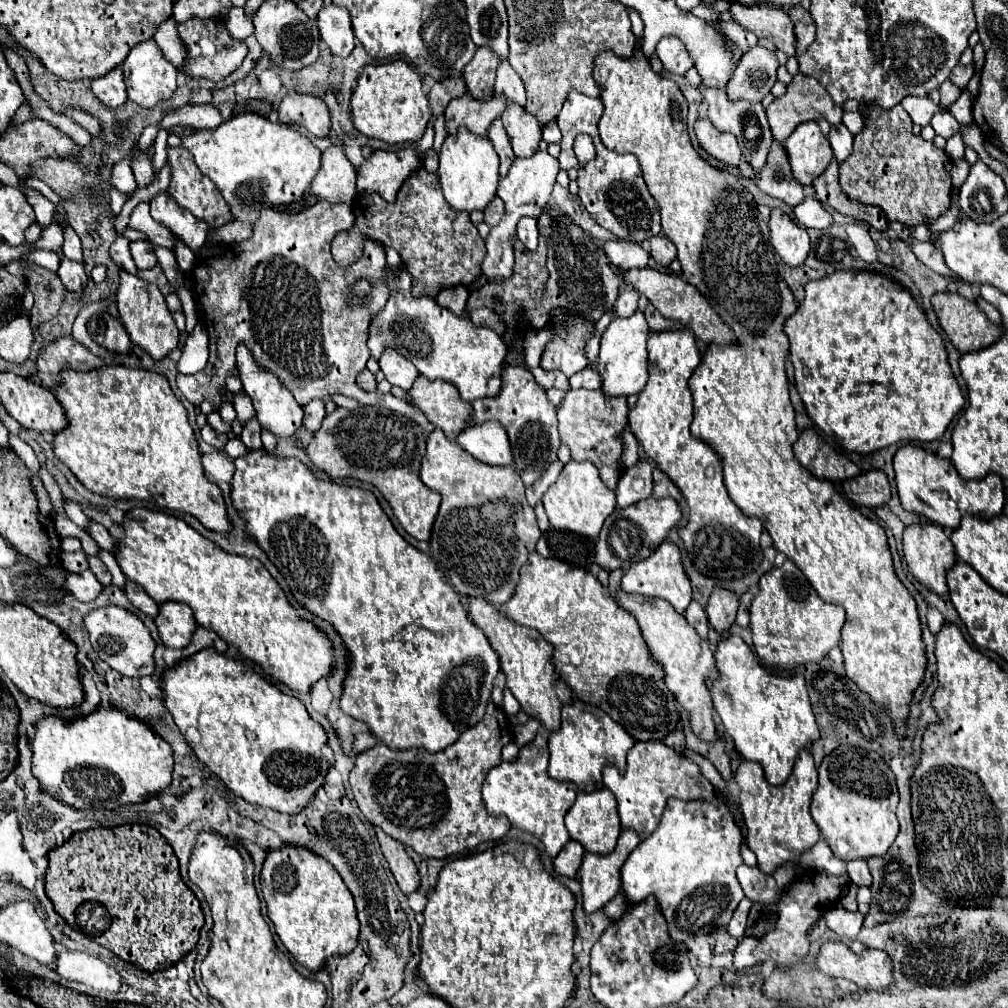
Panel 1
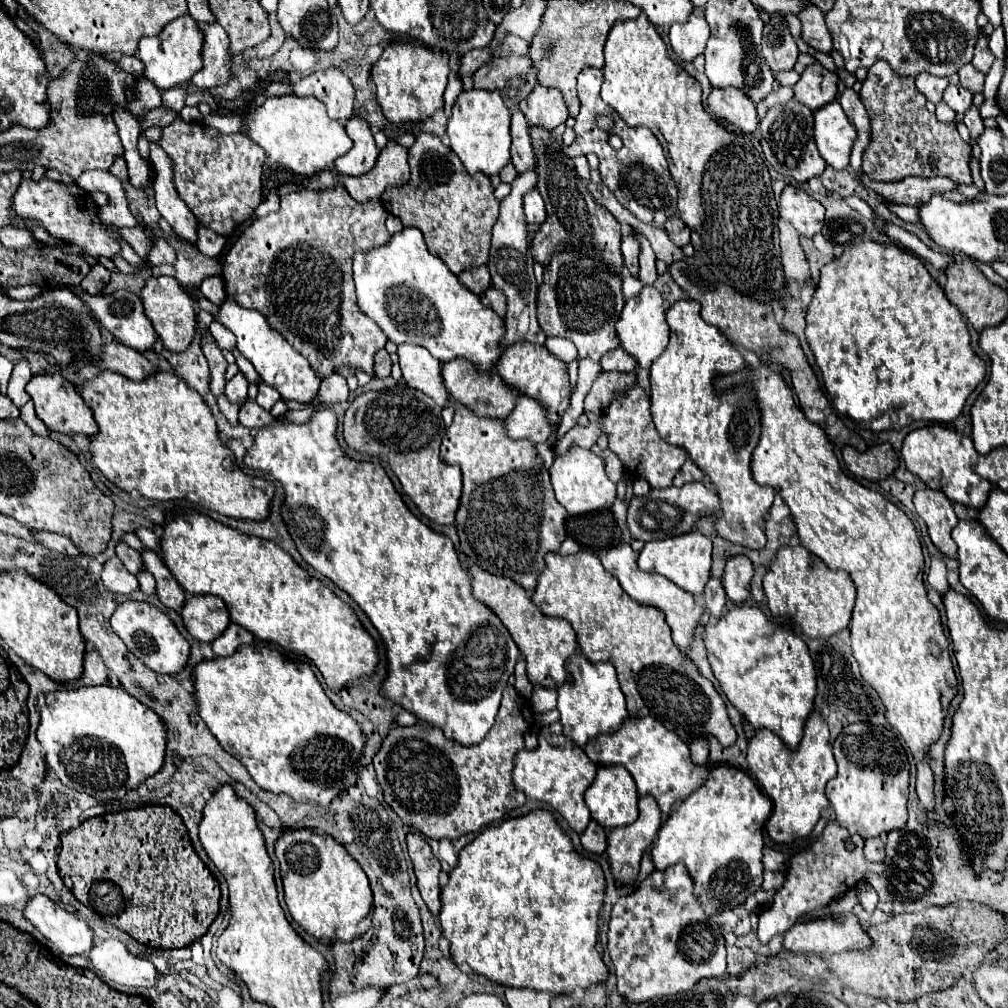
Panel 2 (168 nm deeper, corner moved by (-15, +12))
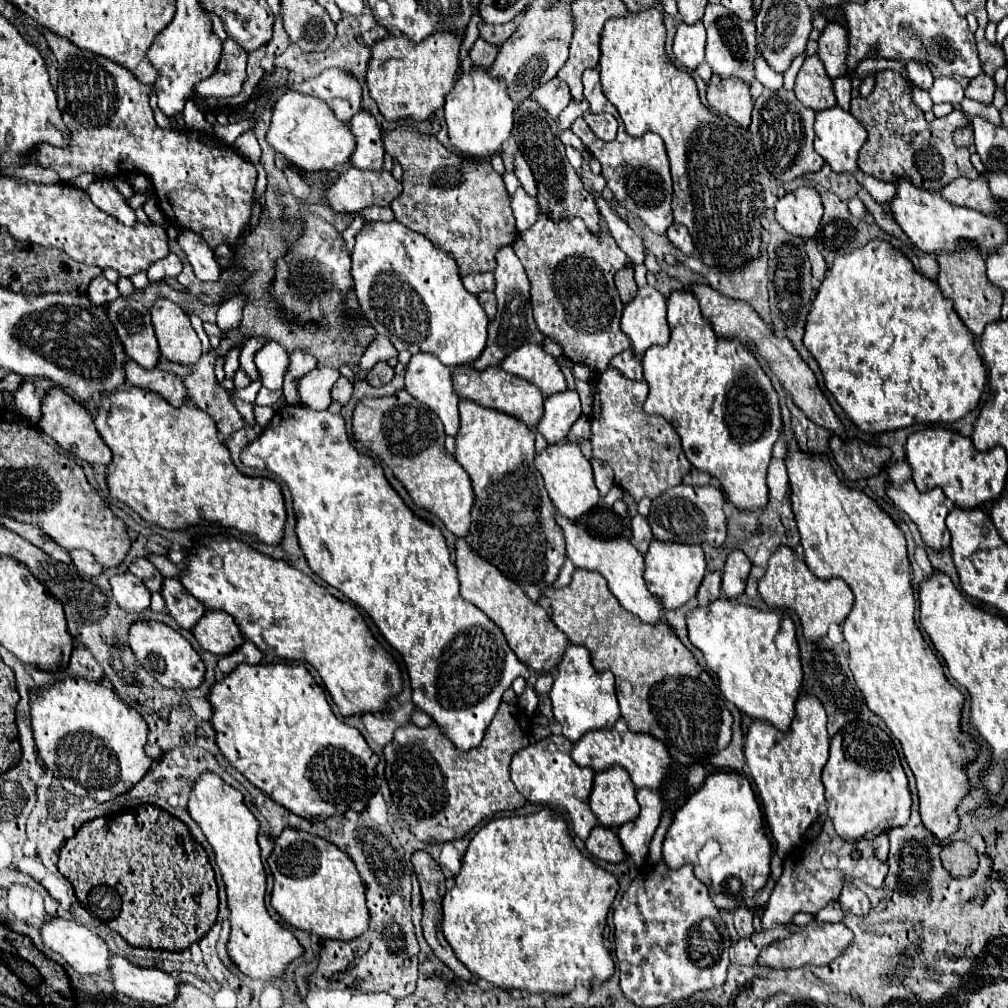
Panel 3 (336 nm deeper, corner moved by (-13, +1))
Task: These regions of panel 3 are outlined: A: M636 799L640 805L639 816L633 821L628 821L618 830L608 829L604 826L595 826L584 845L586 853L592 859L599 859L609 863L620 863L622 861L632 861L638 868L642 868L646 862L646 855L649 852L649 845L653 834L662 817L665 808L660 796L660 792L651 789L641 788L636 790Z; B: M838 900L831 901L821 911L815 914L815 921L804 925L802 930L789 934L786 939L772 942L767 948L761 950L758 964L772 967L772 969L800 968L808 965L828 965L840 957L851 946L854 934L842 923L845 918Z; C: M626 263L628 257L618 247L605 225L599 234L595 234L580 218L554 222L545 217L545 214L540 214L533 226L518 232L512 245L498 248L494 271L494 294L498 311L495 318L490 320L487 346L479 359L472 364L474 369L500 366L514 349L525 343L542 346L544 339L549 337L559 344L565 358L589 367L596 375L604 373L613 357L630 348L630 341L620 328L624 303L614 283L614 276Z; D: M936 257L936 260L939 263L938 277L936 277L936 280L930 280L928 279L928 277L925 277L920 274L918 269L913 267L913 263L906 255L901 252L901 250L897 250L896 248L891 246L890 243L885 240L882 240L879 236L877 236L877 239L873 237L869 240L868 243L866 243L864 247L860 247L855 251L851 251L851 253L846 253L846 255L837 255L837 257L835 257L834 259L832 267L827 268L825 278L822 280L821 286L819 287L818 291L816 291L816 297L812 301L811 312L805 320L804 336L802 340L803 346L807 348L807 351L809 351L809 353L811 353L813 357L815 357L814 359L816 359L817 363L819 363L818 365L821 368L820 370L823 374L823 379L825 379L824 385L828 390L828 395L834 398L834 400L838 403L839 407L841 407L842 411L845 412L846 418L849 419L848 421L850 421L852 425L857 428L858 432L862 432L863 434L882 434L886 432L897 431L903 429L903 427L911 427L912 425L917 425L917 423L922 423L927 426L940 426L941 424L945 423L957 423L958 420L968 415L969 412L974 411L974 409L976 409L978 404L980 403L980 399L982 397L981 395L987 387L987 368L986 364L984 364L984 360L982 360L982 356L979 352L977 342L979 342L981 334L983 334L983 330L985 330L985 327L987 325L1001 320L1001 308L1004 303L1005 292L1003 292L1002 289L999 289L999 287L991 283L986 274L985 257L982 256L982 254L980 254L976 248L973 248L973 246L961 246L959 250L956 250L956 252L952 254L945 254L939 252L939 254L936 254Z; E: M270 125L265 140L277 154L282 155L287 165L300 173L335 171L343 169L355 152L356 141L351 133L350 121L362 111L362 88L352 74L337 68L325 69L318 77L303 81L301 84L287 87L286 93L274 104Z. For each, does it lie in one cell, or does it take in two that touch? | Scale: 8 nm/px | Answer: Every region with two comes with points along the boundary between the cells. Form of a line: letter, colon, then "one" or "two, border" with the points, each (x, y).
A: two, border (616, 830), (617, 840), (626, 859)
B: two, border (815, 921), (828, 922), (841, 922)
C: two, border (512, 245), (514, 254), (526, 272), (530, 284), (531, 312), (534, 323), (546, 336)
D: two, border (936, 280), (936, 285), (940, 291), (952, 303), (956, 314), (977, 341)
E: two, border (287, 89), (320, 98), (336, 116), (349, 124)

